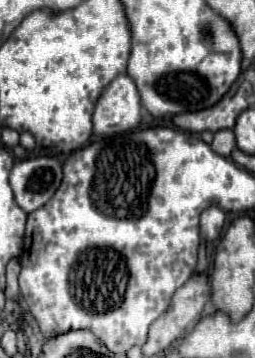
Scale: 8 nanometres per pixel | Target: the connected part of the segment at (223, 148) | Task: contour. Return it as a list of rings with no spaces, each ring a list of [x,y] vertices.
[[[218,130],[214,134],[212,148],[220,156],[230,156],[230,152],[236,148],[236,136],[234,136],[234,132],[232,130]]]

